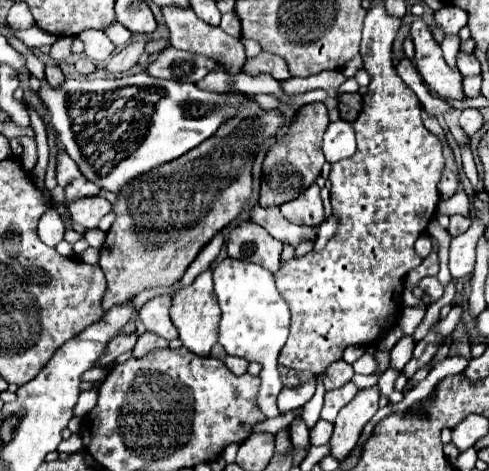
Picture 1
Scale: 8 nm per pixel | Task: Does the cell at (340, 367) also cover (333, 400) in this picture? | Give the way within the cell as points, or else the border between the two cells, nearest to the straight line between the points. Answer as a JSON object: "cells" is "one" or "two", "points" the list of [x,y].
{"cells":"two","points":[[326,391],[331,391],[332,389],[344,387],[346,383],[349,383],[352,380]]}

